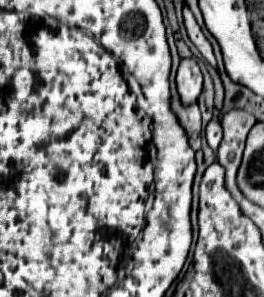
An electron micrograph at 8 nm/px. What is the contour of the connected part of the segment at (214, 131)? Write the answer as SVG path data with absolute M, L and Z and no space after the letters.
M211 120L211 122L207 124L207 128L205 128L205 138L207 138L207 144L209 144L213 150L217 150L217 146L219 146L219 142L221 142L221 136L223 136L221 124Z

